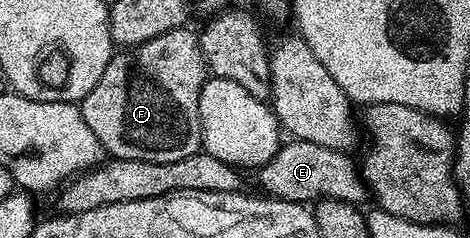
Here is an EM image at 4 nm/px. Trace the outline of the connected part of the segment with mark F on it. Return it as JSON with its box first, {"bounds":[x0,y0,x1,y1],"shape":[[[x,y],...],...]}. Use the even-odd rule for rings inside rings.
{"bounds":[79,29,209,162],"shape":[[[188,29],[171,30],[146,40],[141,46],[131,47],[127,52],[113,53],[110,64],[106,64],[106,72],[102,72],[102,80],[98,80],[84,101],[79,103],[86,124],[90,124],[90,132],[98,136],[112,158],[169,162],[201,153],[202,128],[198,116],[198,96],[209,72],[200,51],[197,31]]]}

